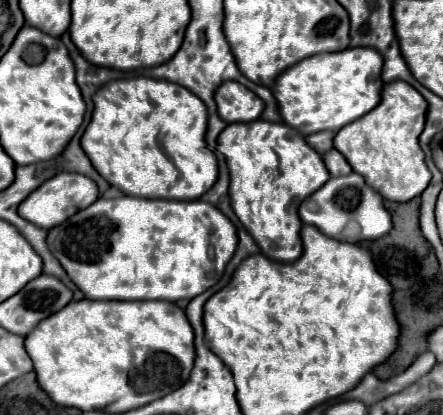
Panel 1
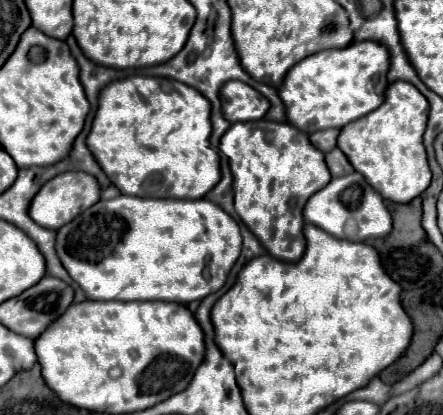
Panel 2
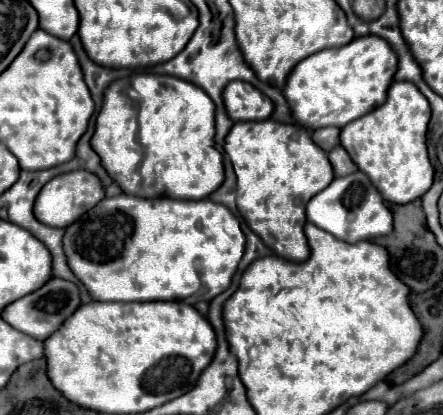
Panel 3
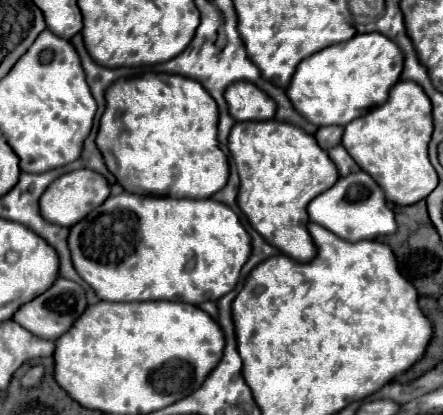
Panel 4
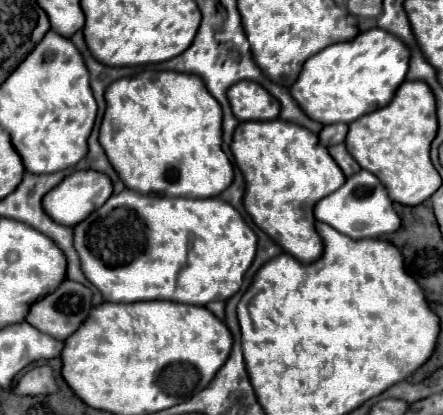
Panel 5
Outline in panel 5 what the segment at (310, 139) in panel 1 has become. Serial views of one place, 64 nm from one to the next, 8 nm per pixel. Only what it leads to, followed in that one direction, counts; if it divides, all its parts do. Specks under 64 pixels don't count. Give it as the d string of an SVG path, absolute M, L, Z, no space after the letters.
M328 124L318 134L320 136L320 144L326 146L326 148L330 148L334 144L340 144L340 142L344 142L346 132L348 132L348 124Z

